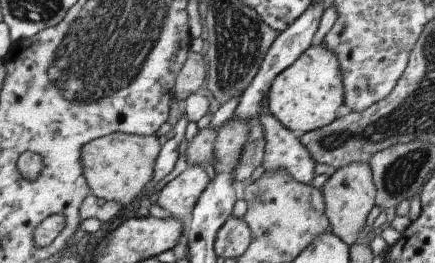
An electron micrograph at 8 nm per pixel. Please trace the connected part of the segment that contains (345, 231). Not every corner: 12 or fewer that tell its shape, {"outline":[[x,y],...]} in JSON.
{"outline":[[367,162],[335,169],[320,189],[328,230],[350,246],[374,205]]}

